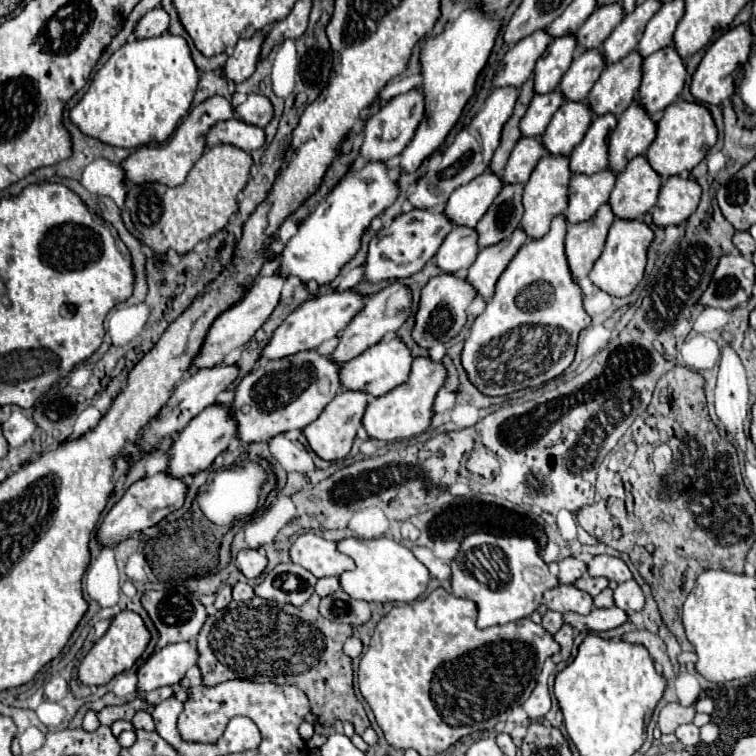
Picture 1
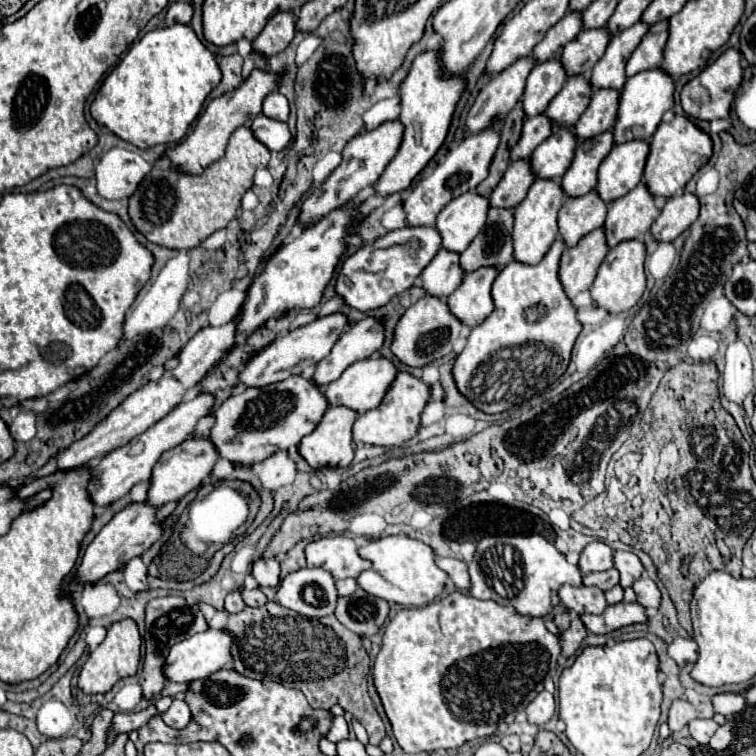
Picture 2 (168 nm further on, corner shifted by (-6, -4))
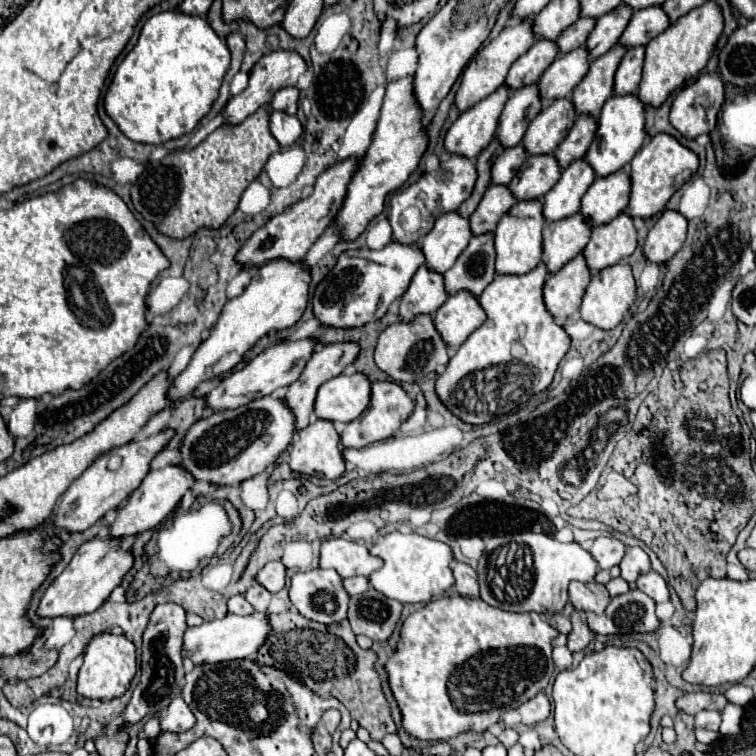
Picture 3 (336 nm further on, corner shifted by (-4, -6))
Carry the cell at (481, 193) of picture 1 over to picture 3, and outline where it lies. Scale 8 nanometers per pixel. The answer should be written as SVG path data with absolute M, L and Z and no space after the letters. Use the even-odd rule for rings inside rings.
M446 212L446 216L438 216L434 228L420 242L428 268L444 274L466 250L470 238L470 220L460 212Z

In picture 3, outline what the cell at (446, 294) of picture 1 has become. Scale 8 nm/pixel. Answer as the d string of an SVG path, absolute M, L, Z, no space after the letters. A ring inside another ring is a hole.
M416 316L412 322L394 322L378 338L374 360L380 370L392 376L396 382L418 382L422 376L436 372L438 366L448 364L448 346L440 332L434 328L432 316Z

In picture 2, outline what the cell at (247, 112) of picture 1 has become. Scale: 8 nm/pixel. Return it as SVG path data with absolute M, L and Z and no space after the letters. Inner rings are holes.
M272 92L264 98L264 106L262 106L262 114L268 114L268 118L276 118L276 120L288 120L290 114L290 106L284 94L280 92Z

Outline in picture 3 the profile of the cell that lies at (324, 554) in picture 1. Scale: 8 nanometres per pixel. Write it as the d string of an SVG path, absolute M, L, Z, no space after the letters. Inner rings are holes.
M326 538L320 548L320 568L332 568L340 578L370 576L382 566L382 560L370 556L366 546L346 538Z

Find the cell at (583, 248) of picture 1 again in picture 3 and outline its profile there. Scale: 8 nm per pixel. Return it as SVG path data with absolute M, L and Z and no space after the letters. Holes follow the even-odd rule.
M582 252L566 262L554 276L546 278L544 284L544 304L548 312L558 320L564 322L568 316L576 314L586 286L592 280L590 268L586 268L586 260L582 260Z

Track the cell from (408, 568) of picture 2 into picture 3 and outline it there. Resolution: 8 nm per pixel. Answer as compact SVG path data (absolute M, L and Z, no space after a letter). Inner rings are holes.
M392 532L392 534L380 536L370 548L370 554L384 560L382 568L368 576L370 586L382 592L386 598L398 600L402 604L430 602L432 598L438 598L454 584L454 576L450 570L450 562L452 562L450 546L438 540L430 540L414 532L410 534Z

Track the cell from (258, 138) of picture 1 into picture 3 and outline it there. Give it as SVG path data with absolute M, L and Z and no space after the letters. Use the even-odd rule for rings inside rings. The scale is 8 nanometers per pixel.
M272 112L270 114L270 132L278 140L280 146L290 146L300 138L302 126L296 116L288 116L284 112Z

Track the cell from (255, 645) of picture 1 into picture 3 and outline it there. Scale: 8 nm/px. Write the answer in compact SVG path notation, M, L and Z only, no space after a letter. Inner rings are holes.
M292 610L286 616L268 614L268 624L272 628L270 640L266 640L266 644L262 644L262 648L258 648L258 652L252 656L258 666L284 670L294 680L300 678L300 682L314 694L340 700L348 708L350 716L370 732L372 740L382 740L386 734L396 732L382 694L380 676L374 670L376 654L372 650L362 650L356 644L356 636L346 620L330 626L316 626ZM298 622L302 626L298 626Z

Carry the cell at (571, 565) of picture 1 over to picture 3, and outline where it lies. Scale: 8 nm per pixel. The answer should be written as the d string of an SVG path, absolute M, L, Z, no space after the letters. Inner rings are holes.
M600 536L600 538L594 540L594 544L592 544L592 548L588 552L594 556L598 568L610 570L612 566L620 564L620 560L622 560L622 556L626 552L626 546L616 538Z

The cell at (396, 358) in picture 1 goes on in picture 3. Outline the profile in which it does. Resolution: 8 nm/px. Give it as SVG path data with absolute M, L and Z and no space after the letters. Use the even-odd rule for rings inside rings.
M344 372L324 382L316 396L316 416L330 422L350 422L370 404L370 378L362 372Z

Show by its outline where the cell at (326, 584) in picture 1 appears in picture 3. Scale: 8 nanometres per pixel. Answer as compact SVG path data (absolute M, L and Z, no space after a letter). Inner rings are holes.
M354 576L354 578L346 578L344 580L344 588L350 596L356 596L356 594L362 594L366 592L370 586L368 586L368 580L364 576Z

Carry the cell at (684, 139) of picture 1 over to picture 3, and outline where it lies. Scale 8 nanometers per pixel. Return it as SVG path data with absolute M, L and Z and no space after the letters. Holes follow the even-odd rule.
M656 134L650 138L632 158L630 162L630 178L632 178L632 192L628 212L634 218L652 218L654 214L662 212L666 202L672 194L688 182L700 166L700 158L688 146L680 144L672 134Z

